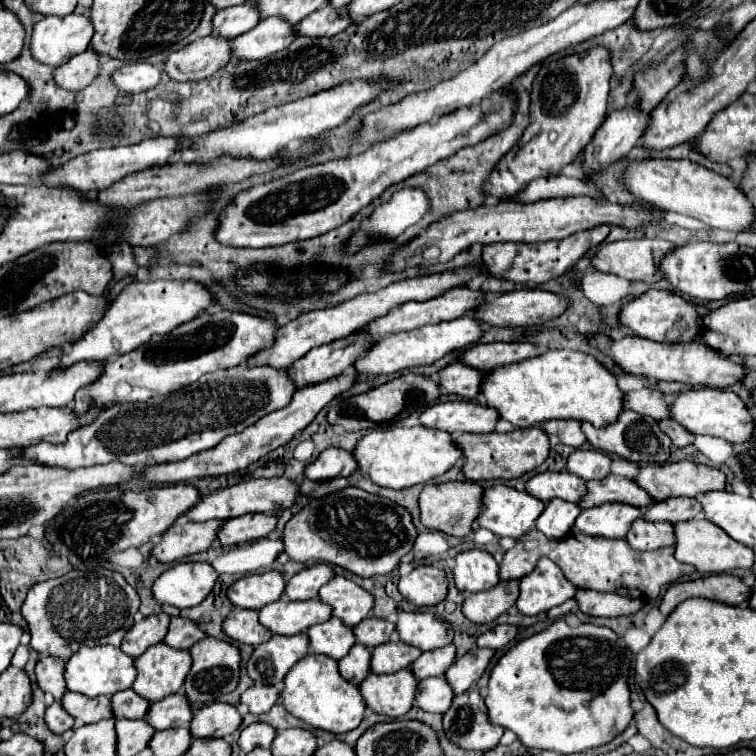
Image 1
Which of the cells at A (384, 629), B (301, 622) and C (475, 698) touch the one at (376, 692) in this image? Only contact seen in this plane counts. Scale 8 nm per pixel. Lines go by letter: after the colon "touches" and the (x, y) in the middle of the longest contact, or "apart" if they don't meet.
A: apart
B: apart
C: apart

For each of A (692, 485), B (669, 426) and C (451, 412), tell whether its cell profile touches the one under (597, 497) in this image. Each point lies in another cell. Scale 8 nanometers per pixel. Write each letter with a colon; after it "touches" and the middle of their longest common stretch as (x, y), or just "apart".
A: touches (643, 489)
B: apart
C: apart

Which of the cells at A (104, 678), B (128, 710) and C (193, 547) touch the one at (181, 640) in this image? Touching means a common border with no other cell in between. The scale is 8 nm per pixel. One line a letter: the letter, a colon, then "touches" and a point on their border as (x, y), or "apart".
A: apart
B: apart
C: apart

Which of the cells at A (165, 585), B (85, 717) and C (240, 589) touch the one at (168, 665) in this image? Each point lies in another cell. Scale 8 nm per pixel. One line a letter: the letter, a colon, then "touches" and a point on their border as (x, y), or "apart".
A: apart
B: apart
C: apart

